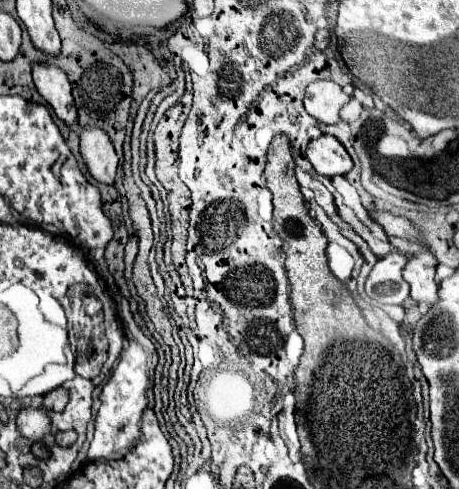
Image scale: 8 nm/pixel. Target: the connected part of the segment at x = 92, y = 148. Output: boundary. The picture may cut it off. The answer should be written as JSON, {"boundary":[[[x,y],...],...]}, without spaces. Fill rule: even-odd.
{"boundary":[[[90,127],[82,131],[80,133],[80,155],[86,163],[86,169],[98,183],[114,185],[118,157],[104,131],[98,131],[98,127]]]}

